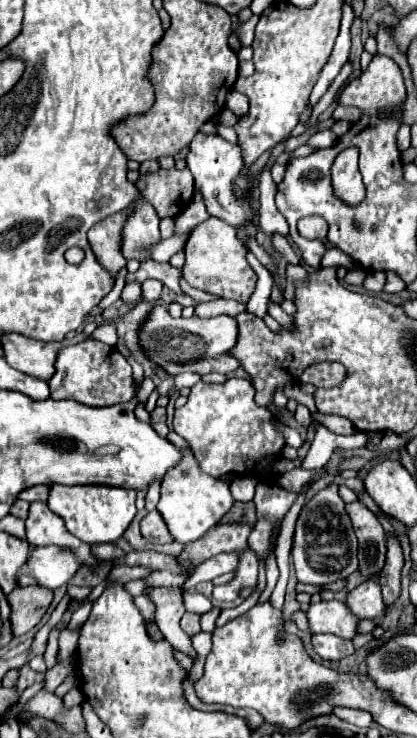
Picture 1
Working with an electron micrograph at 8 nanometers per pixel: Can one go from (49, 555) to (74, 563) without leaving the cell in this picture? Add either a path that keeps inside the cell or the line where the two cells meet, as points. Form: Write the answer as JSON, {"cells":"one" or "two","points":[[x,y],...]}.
{"cells":"one","points":[[58,565]]}

